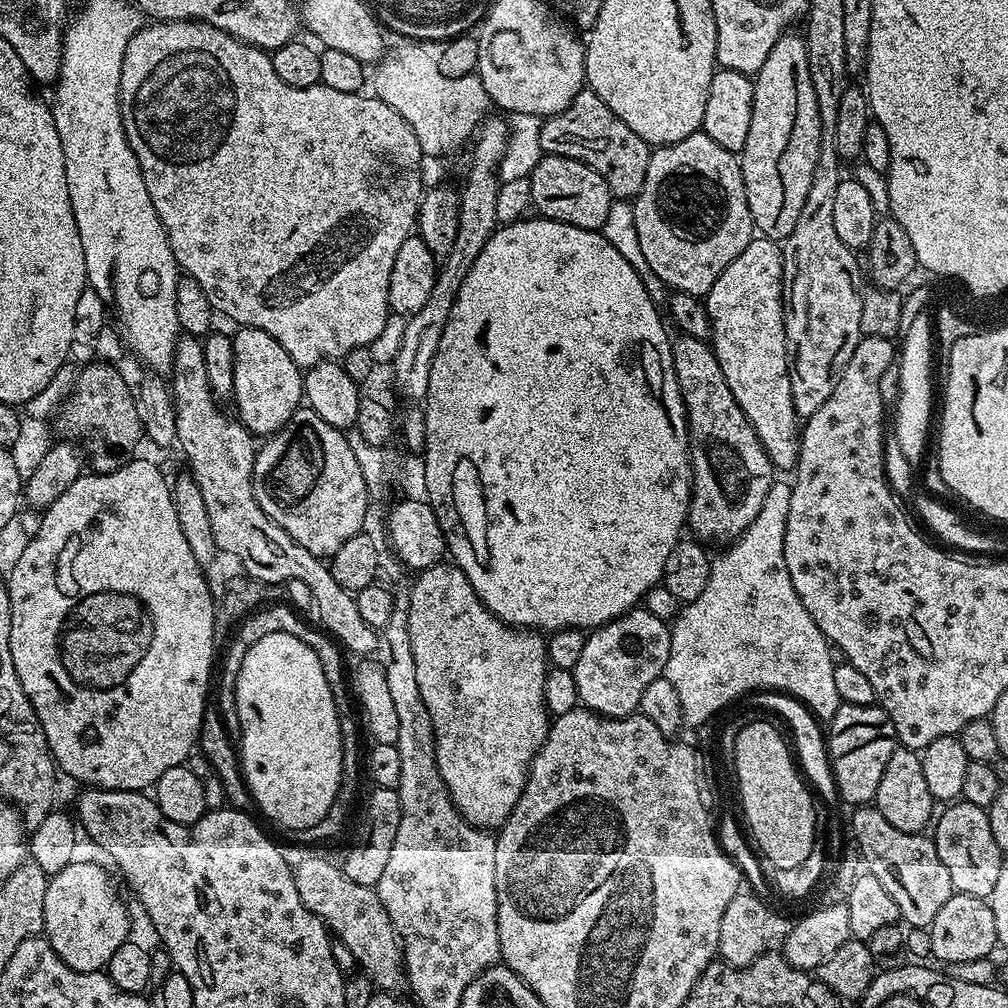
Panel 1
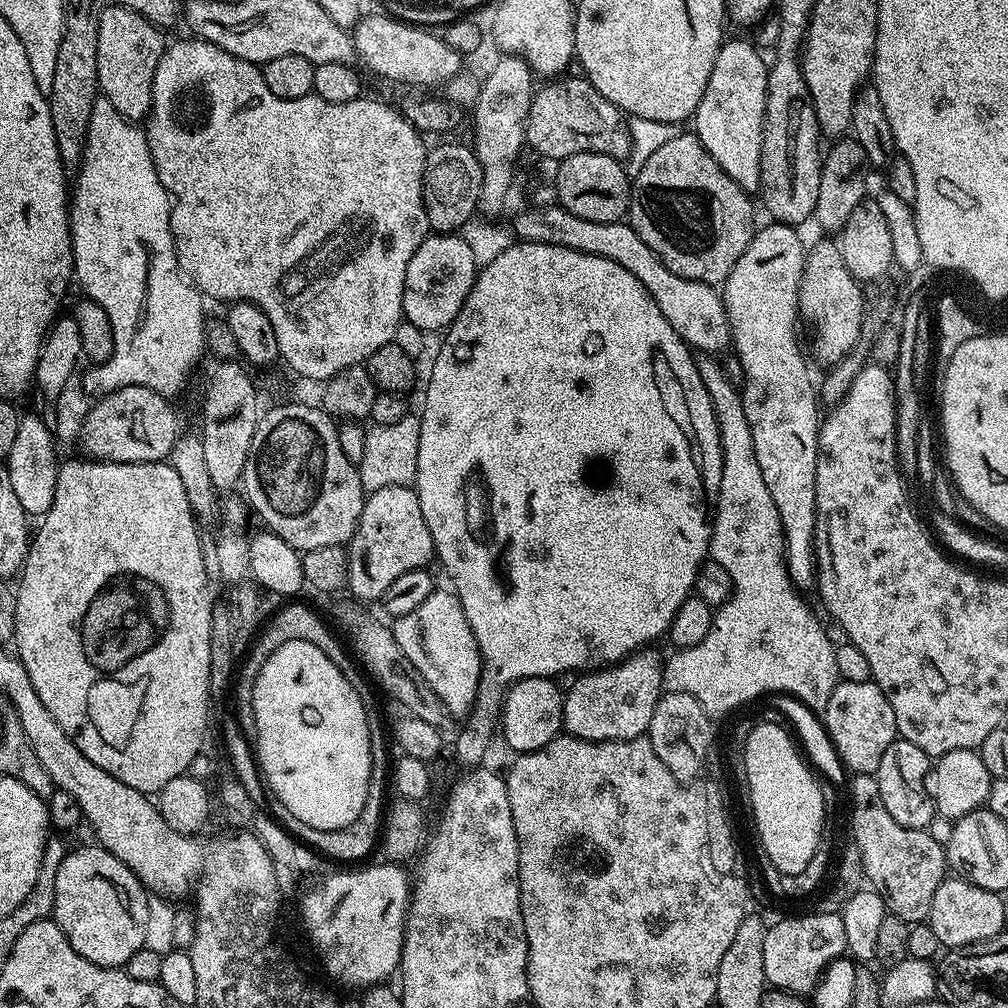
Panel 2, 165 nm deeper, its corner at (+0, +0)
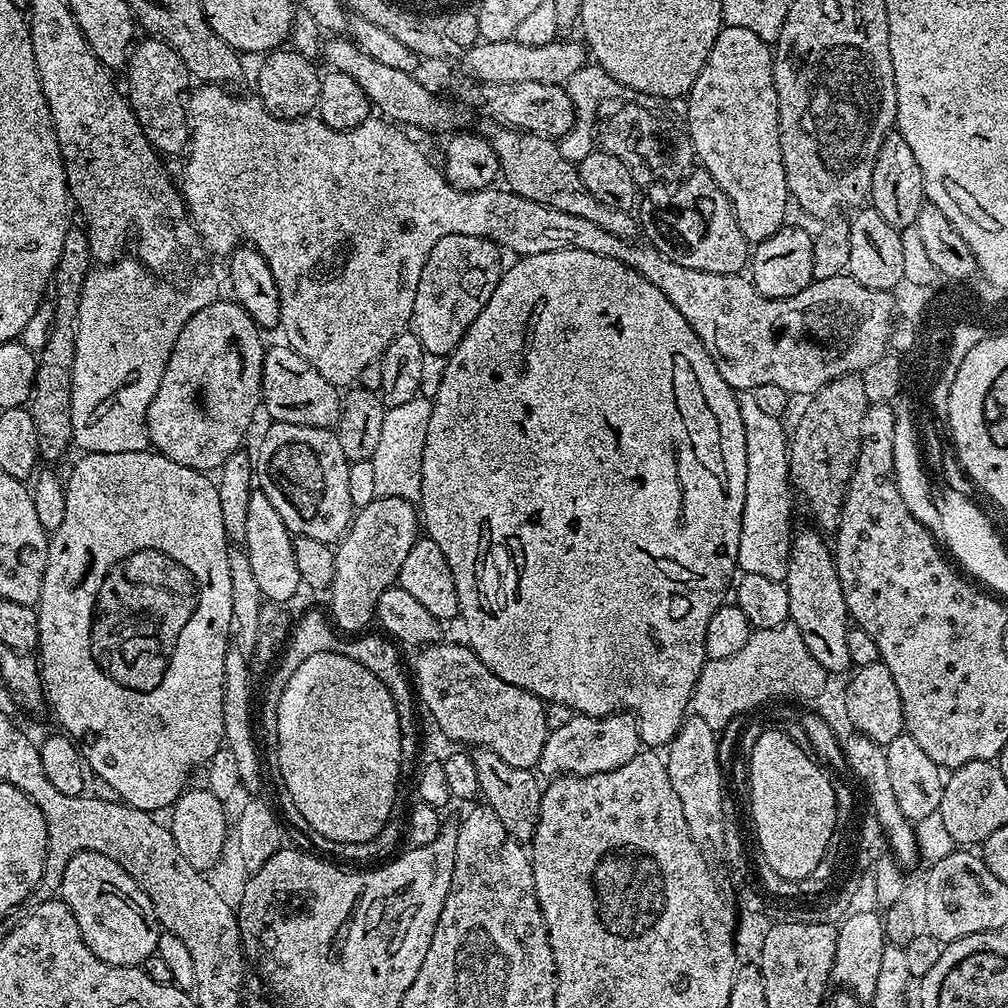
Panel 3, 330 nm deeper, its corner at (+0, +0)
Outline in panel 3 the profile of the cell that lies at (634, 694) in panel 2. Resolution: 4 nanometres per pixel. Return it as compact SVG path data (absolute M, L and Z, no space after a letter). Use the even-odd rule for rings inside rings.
M623 710L611 712L608 716L573 714L570 722L549 731L546 746L542 746L538 772L544 778L600 774L626 766L626 762L640 751L642 745L635 716Z

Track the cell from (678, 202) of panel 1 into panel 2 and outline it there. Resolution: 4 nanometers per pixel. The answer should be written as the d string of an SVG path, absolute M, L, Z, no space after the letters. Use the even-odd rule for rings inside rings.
M672 136L662 141L645 158L640 173L637 176L635 173L631 185L632 197L628 203L627 219L638 238L642 238L642 242L646 242L646 246L650 246L650 250L654 250L661 262L674 270L674 274L703 284L723 285L730 270L734 270L734 262L738 262L746 246L750 246L758 223L752 217L753 197L744 192L738 182L731 180L722 166L714 162L714 158L710 158L697 136Z

